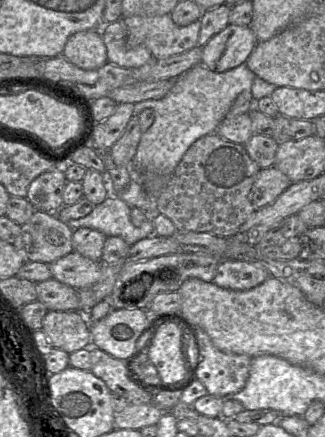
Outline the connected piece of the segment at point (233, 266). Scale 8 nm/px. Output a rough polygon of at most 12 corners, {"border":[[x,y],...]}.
{"border":[[223,260],[213,283],[247,291],[269,277],[263,267]]}

